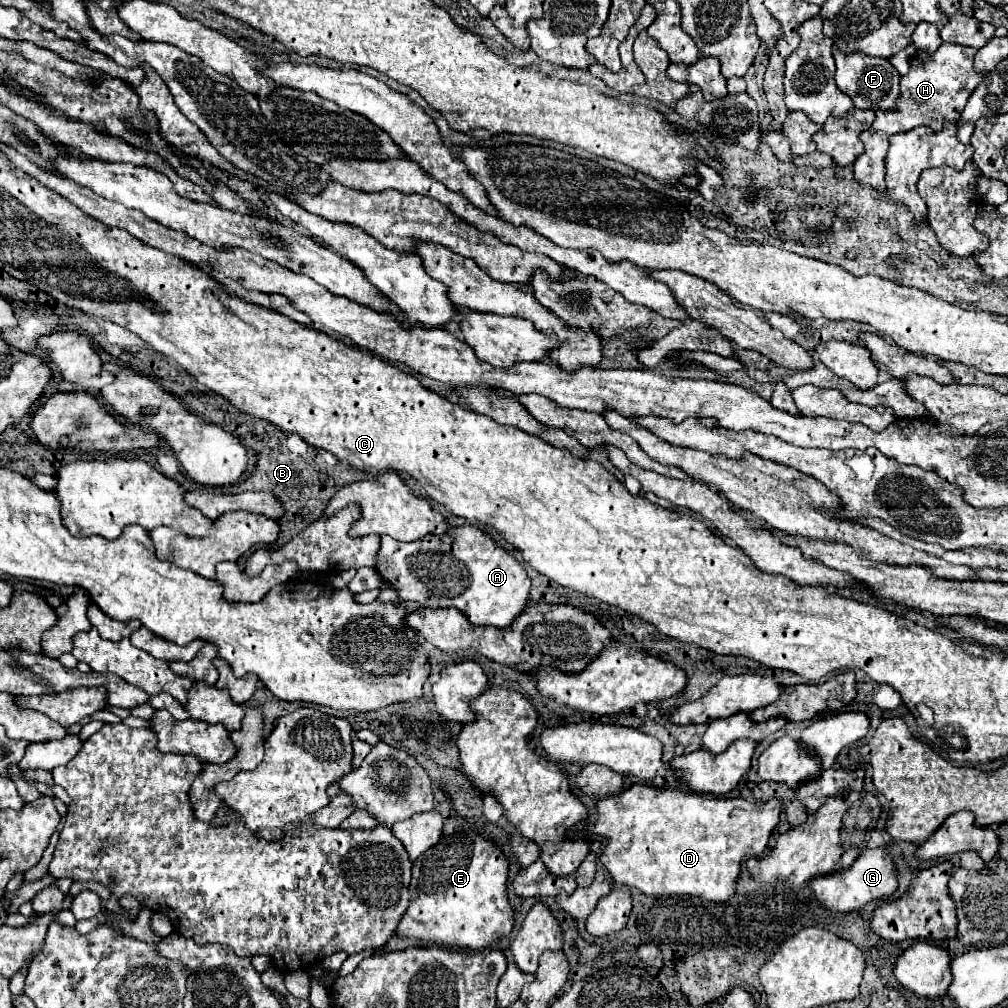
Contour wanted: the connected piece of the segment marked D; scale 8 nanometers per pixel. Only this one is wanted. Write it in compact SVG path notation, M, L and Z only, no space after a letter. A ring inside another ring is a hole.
M641 782L615 796L599 800L595 810L597 822L589 824L587 832L607 840L601 862L617 886L633 886L647 896L689 894L711 902L729 900L729 896L735 892L741 860L759 856L769 842L771 830L779 822L779 802L775 800L765 804L751 804L743 798L715 798L693 792L685 794L681 790L653 788Z

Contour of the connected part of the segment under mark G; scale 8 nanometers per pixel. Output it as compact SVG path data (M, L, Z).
M881 848L865 850L855 860L855 864L849 866L847 870L839 870L837 874L829 874L829 876L811 880L811 890L821 908L833 910L833 912L843 912L843 914L855 912L873 900L891 896L897 890L895 866L893 866L893 860L885 854L885 850L881 850Z

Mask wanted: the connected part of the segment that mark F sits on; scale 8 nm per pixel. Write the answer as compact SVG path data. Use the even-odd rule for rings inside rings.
M835 50L835 82L841 92L851 96L853 104L861 110L895 110L895 102L899 96L899 72L891 66L887 58L871 58L867 54L843 54Z

